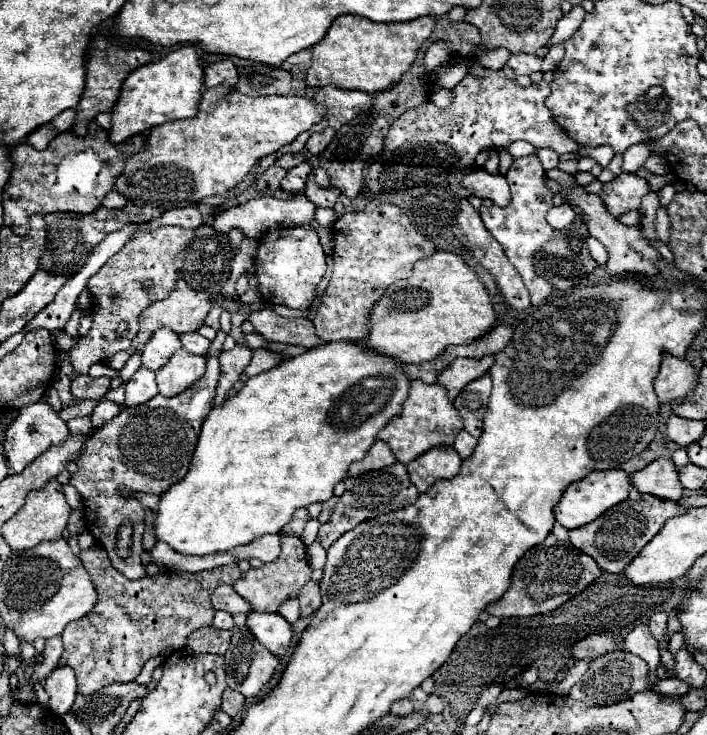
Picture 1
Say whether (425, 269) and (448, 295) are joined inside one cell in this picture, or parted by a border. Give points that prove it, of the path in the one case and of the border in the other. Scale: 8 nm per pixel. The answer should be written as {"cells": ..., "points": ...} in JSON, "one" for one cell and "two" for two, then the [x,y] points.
{"cells":"one","points":[[441,281]]}

